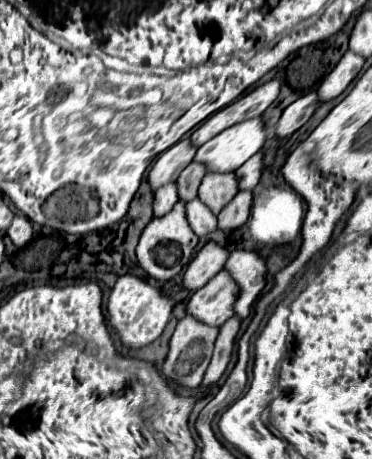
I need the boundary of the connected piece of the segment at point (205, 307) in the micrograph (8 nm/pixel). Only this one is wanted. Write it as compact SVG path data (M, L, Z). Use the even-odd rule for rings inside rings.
M228 270L216 274L206 286L196 290L186 304L186 312L210 326L222 326L234 316L234 304L238 300L240 286L232 280Z

